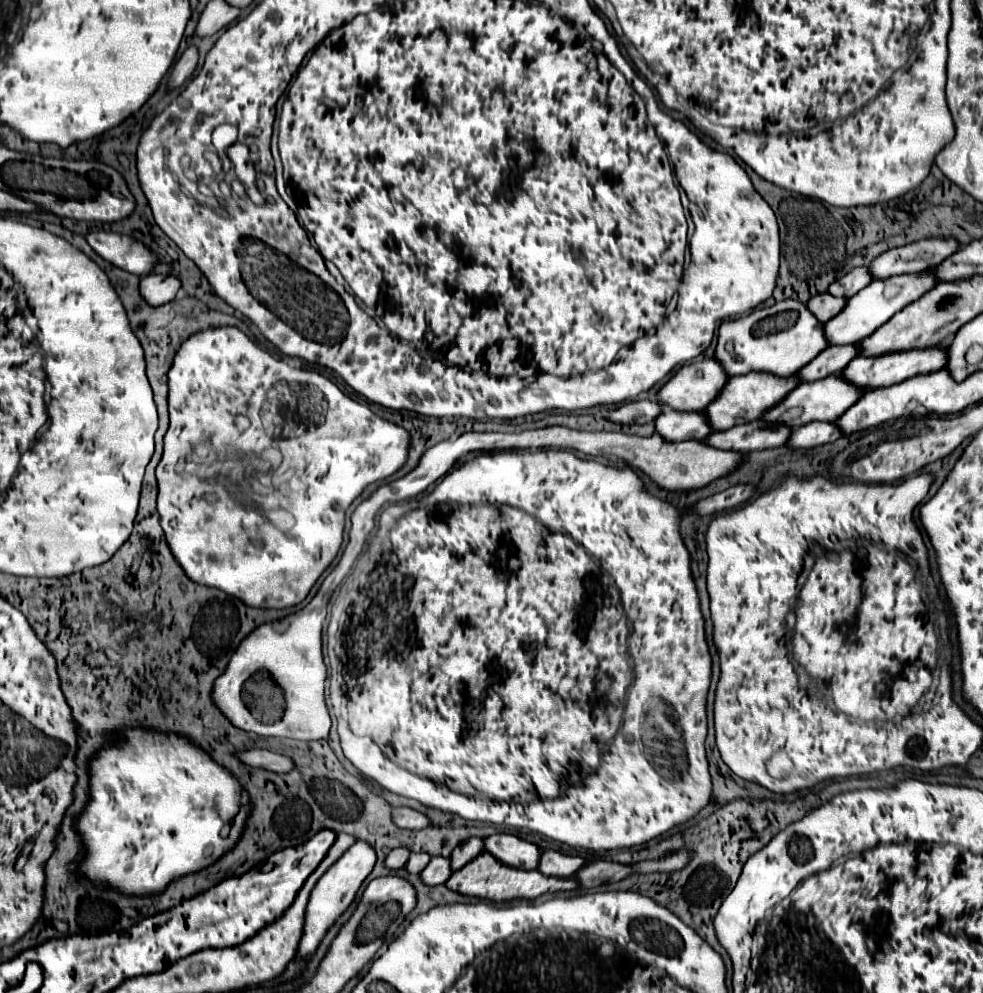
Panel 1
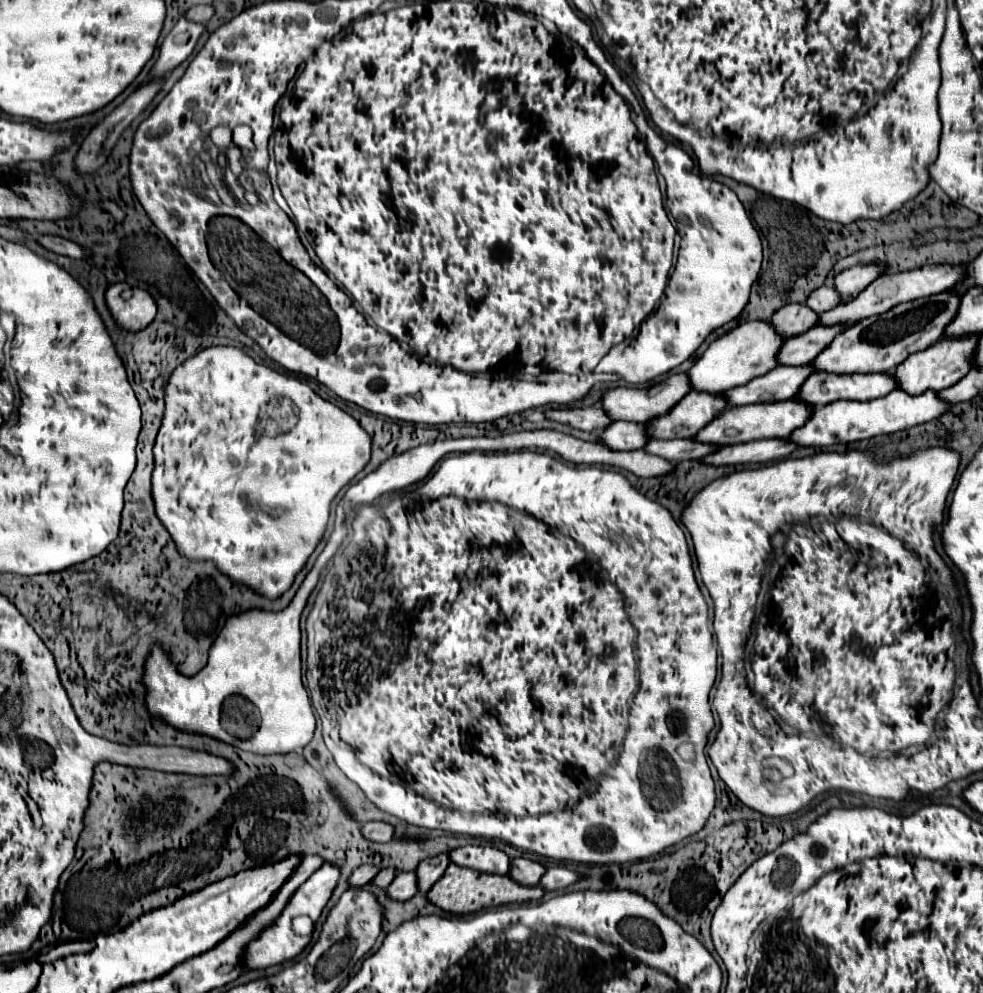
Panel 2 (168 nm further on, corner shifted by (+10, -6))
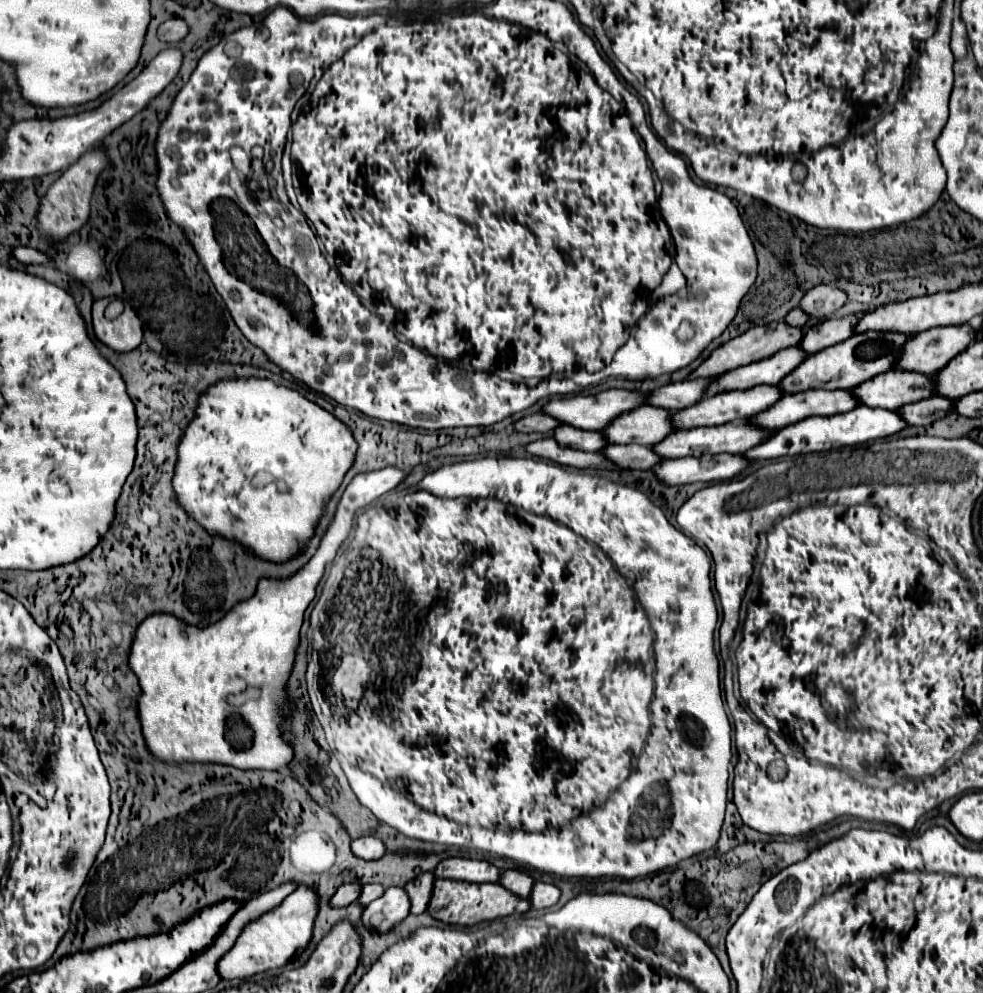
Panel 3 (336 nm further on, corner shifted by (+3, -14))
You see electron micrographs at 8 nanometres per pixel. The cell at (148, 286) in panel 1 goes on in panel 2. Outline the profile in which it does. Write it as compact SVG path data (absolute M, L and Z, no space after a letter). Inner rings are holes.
M115 283L105 291L105 303L113 319L121 323L121 327L129 327L129 331L145 329L157 313L157 305L147 291L133 289L133 297L129 301L121 299L121 291L127 289L125 283Z

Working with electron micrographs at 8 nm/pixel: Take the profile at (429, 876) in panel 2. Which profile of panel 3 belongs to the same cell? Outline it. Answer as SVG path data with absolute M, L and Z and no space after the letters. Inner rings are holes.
M420 873L416 879L412 879L404 889L408 891L410 897L410 913L420 915L426 911L426 907L430 905L430 897L432 897L432 887L434 887L434 873Z

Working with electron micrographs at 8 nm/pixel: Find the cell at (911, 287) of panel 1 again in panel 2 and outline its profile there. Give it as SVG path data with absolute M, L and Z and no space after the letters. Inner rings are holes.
M817 325L805 331L805 335L785 339L785 343L781 345L781 351L777 351L777 363L791 365L791 367L811 363L843 329L845 325L839 325L839 327Z

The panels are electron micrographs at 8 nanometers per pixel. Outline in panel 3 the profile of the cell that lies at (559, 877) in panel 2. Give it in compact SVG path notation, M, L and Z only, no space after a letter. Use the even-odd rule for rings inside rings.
M536 883L530 895L530 903L534 909L546 909L558 903L560 899L560 889L552 883Z

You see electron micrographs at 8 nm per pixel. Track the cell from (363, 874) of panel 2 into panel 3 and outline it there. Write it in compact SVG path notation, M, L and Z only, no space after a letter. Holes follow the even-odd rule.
M346 883L336 891L336 895L332 897L330 905L332 907L346 907L346 905L354 903L360 897L360 891L362 891L360 883Z

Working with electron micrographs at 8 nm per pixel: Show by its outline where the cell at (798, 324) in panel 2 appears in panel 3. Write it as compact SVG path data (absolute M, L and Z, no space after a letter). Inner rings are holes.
M776 321L776 323L768 323L764 327L754 327L754 329L748 329L746 333L734 337L732 341L720 345L690 377L714 377L714 375L722 375L726 371L732 371L736 367L742 367L742 365L748 365L748 363L754 363L754 361L760 361L760 359L766 359L770 355L774 355L776 351L782 351L786 347L792 347L792 345L798 345L804 337L804 331L800 327L792 327L788 325L786 321Z

